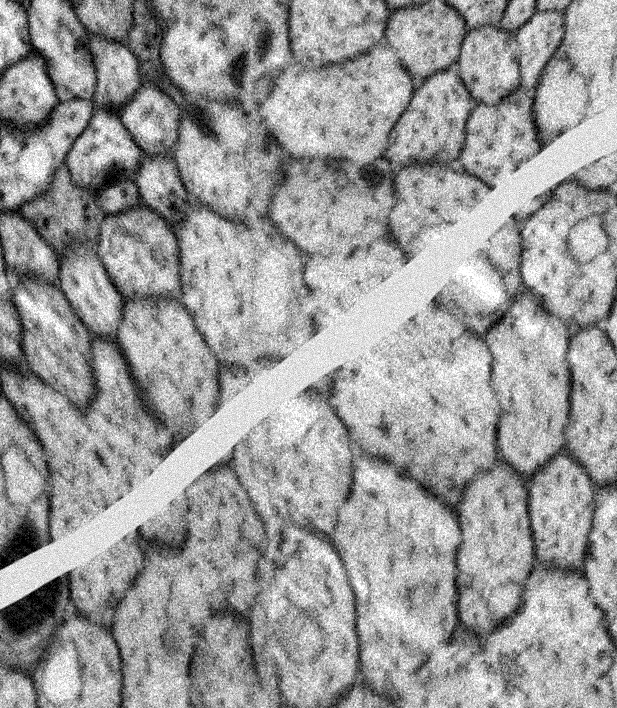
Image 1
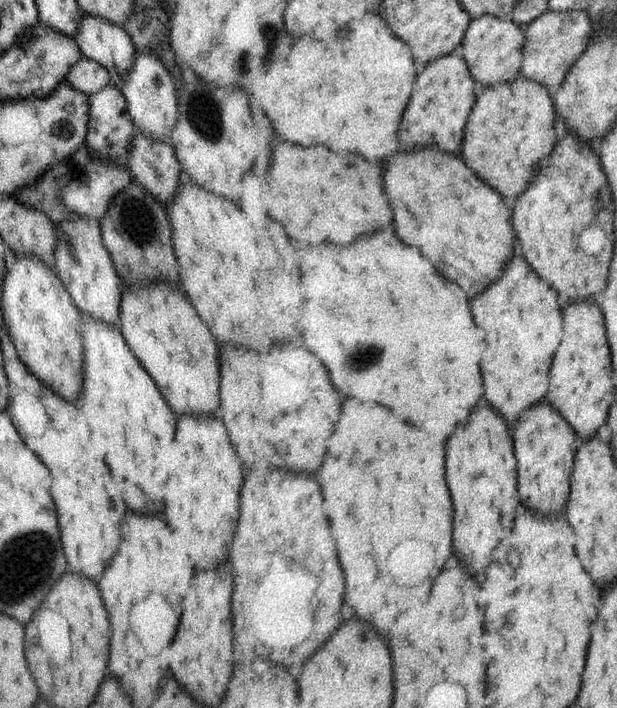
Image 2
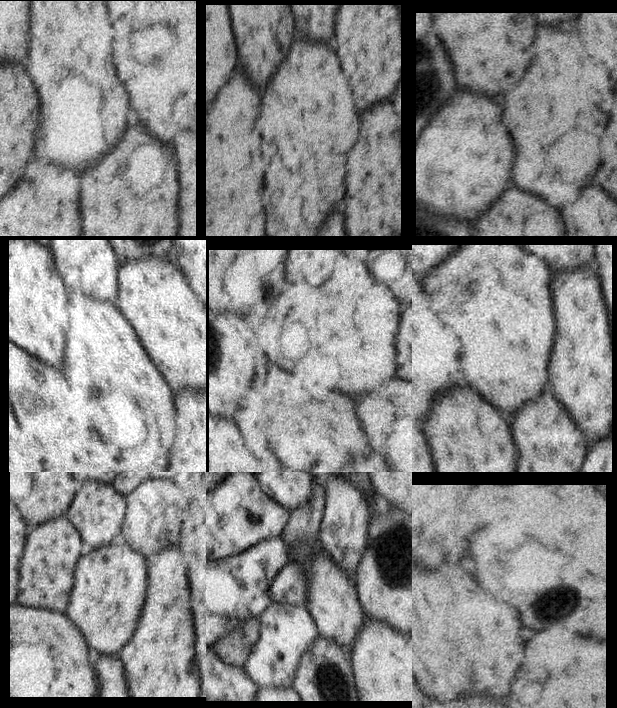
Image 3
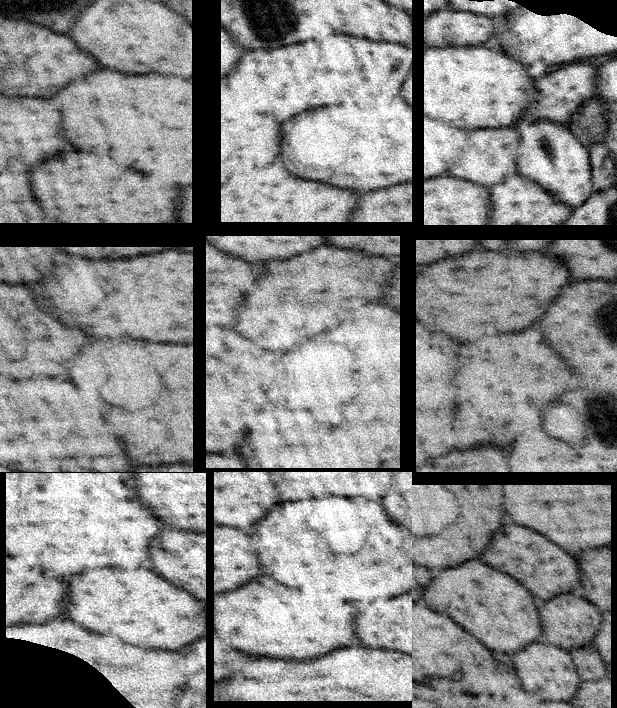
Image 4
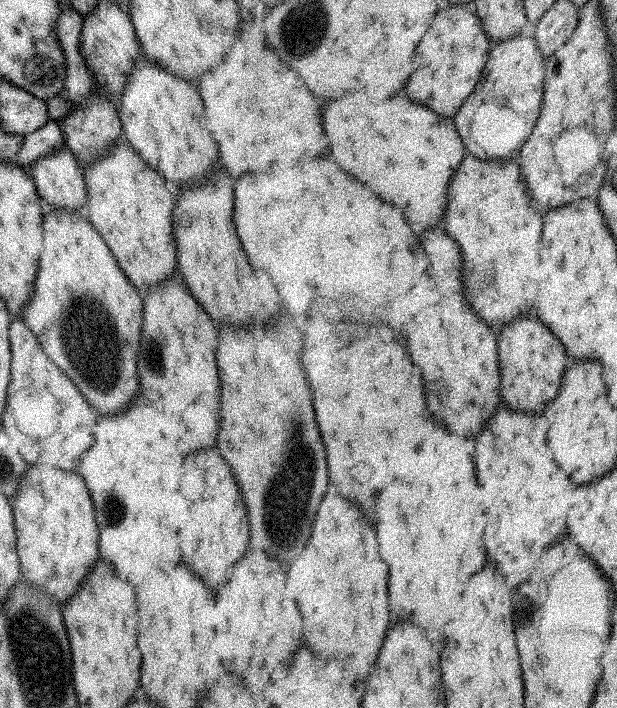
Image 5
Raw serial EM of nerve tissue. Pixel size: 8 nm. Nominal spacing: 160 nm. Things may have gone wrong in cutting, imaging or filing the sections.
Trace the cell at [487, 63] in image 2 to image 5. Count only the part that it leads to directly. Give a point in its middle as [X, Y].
[501, 6]

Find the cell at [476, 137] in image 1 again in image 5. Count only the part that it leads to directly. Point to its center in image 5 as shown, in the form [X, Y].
[515, 75]

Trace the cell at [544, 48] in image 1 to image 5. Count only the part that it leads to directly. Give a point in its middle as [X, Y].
[557, 29]

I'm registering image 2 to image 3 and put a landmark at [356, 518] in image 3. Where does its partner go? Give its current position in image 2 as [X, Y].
[155, 53]

